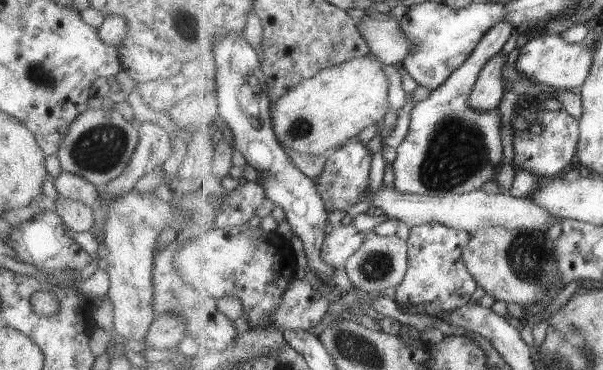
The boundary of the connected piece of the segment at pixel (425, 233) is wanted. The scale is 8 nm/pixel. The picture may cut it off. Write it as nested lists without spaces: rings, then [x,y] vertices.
[[[431,223],[414,226],[410,230],[409,270],[405,280],[392,294],[398,306],[409,314],[431,314],[438,316],[455,312],[471,303],[473,294],[479,290],[479,282],[465,262],[464,254],[473,234],[457,230],[446,224]]]

